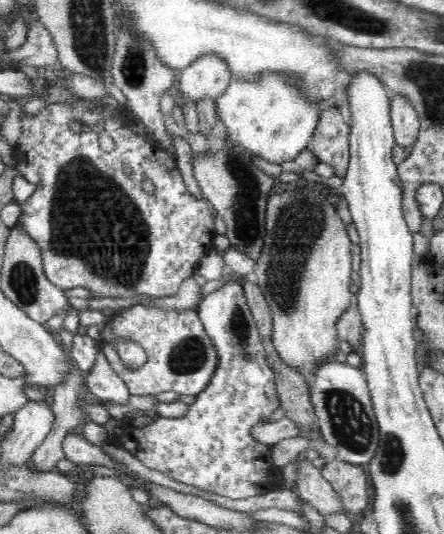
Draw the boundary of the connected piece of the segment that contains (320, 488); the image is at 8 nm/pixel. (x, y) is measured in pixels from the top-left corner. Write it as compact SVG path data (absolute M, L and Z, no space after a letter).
M311 460L299 461L296 467L295 491L302 500L311 504L324 517L347 511L337 492L321 475L321 469L316 468Z

